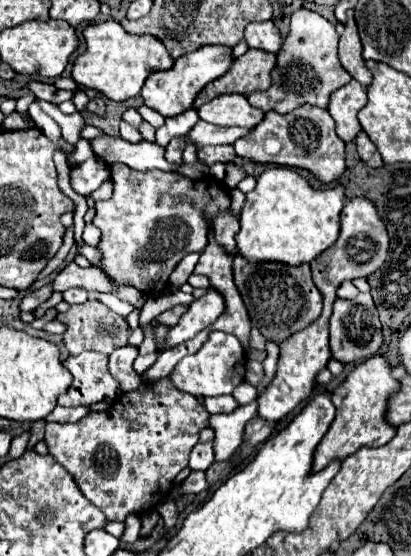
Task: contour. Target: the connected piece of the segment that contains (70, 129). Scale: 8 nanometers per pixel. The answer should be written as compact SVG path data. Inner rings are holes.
M37 100L37 104L41 106L41 110L43 110L47 116L51 116L51 118L59 124L61 134L63 134L63 138L65 138L67 142L77 144L77 142L81 140L81 130L85 128L85 118L83 118L79 112L75 112L75 114L63 114L57 104L45 102L45 100Z

